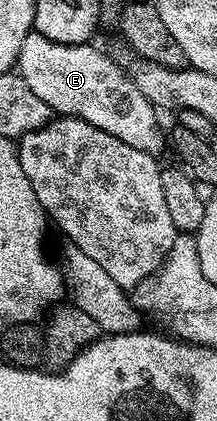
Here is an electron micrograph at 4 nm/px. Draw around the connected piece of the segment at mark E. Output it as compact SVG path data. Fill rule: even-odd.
M30 31L23 39L23 47L17 56L16 72L26 80L35 95L47 103L54 114L62 117L78 117L81 121L91 123L91 127L99 127L99 131L107 131L107 135L115 135L115 139L123 139L130 147L138 151L147 151L154 155L160 154L160 149L167 145L167 137L161 134L161 125L157 122L158 110L135 87L135 83L129 77L124 68L121 69L101 49L96 49L96 44L64 45L55 43L35 31Z

